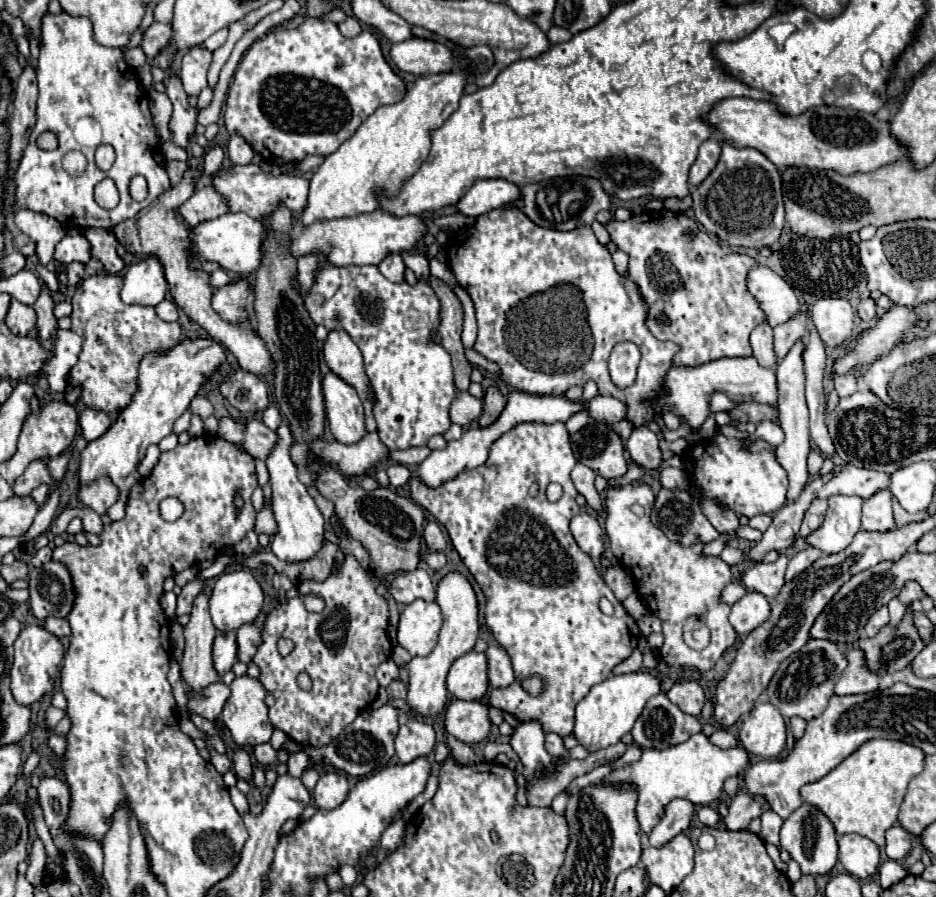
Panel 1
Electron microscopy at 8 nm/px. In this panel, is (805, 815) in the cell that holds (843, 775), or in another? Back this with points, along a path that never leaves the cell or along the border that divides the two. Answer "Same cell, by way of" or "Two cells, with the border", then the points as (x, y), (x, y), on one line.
Two cells, with the border (803, 803), (820, 809), (821, 813), (824, 813), (825, 817), (828, 817), (832, 826), (834, 826), (837, 835)

